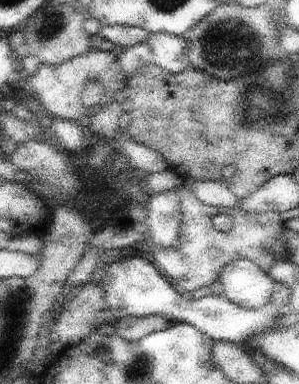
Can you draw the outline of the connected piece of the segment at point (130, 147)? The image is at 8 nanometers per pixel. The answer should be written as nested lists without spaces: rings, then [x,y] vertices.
[[[125,125],[122,126],[121,133],[117,136],[113,146],[130,157],[133,166],[140,170],[141,174],[164,172],[169,169],[169,165],[161,153],[146,145],[133,141],[125,131]]]

